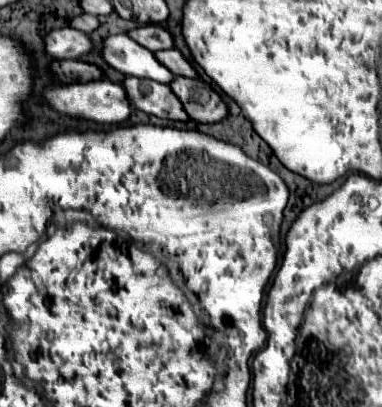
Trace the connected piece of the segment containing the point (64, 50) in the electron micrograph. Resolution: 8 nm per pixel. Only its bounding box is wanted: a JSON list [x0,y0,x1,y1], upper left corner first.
[43,27,91,59]

